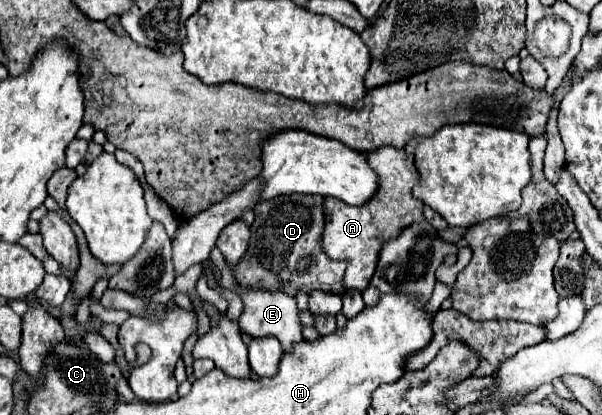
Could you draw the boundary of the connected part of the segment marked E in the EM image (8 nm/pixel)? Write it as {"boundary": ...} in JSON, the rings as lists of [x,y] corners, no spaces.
{"boundary":[[[239,286],[239,296],[243,300],[243,314],[239,318],[239,328],[253,336],[253,338],[265,338],[265,336],[275,336],[285,352],[291,352],[295,342],[303,342],[303,324],[299,320],[299,310],[295,298],[279,292],[267,292],[267,290],[241,290]]]}

